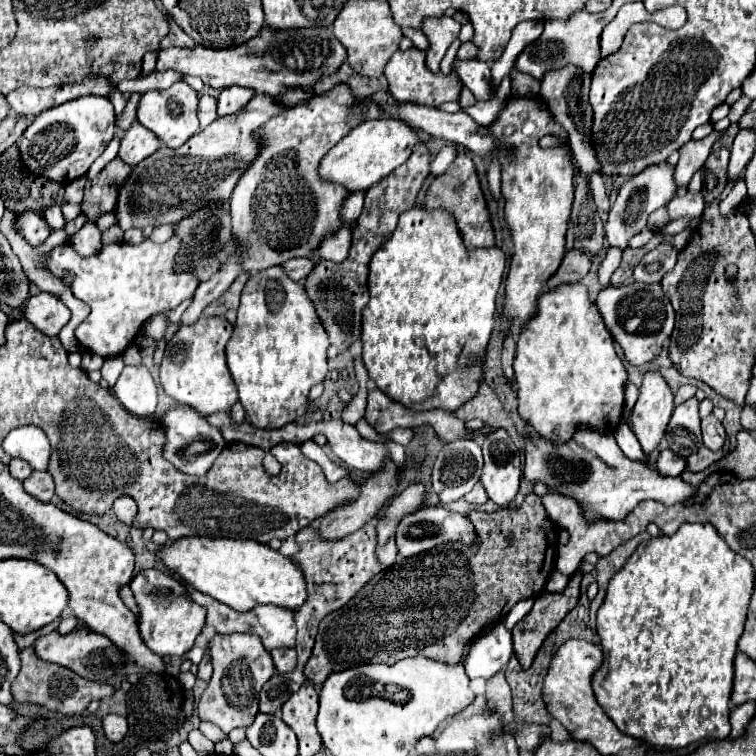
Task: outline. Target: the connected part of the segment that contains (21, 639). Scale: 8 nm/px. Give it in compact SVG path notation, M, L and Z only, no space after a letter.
M35 630L35 632L29 632L29 634L13 634L13 638L15 638L15 644L19 646L19 650L23 650L23 648L29 648L39 636L43 636L39 630Z

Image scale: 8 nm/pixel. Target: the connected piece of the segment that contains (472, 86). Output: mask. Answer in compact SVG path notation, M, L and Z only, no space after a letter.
M455 58L451 70L461 78L461 82L475 94L477 100L493 98L491 88L491 68L481 60L459 60Z

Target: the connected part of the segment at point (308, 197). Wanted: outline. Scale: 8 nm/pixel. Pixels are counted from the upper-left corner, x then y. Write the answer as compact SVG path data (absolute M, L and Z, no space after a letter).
M341 82L325 94L315 94L301 104L283 108L281 114L255 130L259 154L241 174L231 194L233 232L243 246L243 258L229 260L217 274L197 286L193 302L183 312L179 324L197 322L205 306L219 298L239 272L245 270L257 274L273 264L309 256L321 246L327 234L333 234L343 226L341 206L349 194L343 186L335 186L335 182L323 182L323 178L319 178L319 164L353 126L363 122L365 112L367 102L355 96L349 84Z

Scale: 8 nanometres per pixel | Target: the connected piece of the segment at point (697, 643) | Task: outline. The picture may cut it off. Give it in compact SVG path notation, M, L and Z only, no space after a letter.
M683 524L673 536L659 536L651 538L649 542L639 544L635 554L629 558L629 562L611 578L611 586L607 588L607 596L597 612L597 634L603 650L603 666L595 672L595 678L591 680L595 700L601 704L601 708L607 712L609 718L613 718L615 726L633 738L639 738L641 742L649 744L655 752L663 750L675 750L683 748L693 742L701 742L705 738L713 740L725 740L731 732L729 726L729 698L731 698L731 686L733 686L733 658L737 652L737 640L743 634L743 624L747 618L747 604L751 600L753 590L753 566L747 562L747 558L735 554L723 538L719 538L717 530L711 524Z

